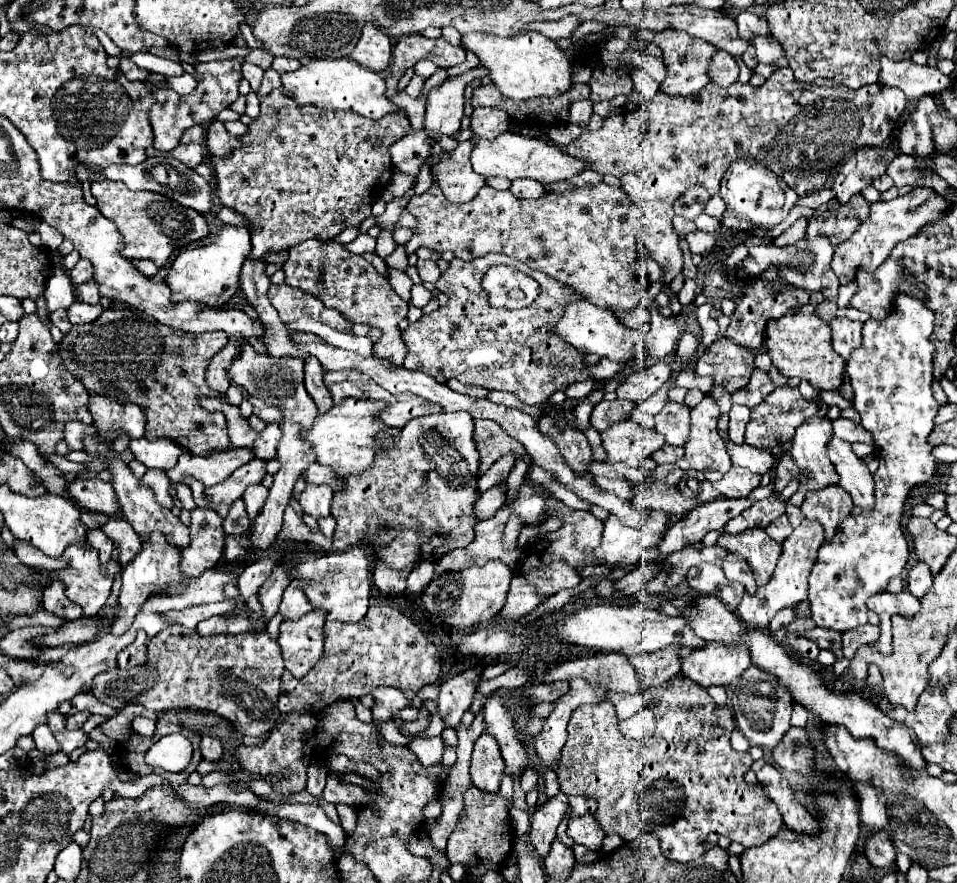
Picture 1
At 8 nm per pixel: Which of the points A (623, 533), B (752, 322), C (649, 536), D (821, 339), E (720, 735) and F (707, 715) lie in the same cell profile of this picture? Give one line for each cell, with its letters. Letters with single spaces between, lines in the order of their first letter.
A C
B
D
E F

